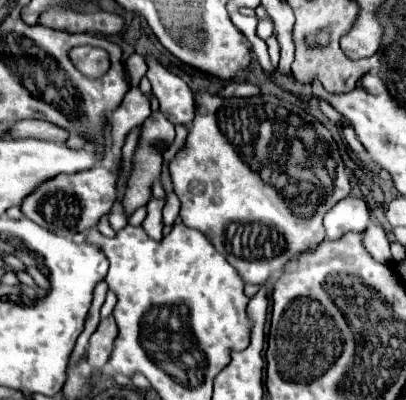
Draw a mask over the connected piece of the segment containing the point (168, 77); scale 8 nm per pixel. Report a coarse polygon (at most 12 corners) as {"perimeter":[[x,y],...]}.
{"perimeter":[[150,68],[152,92],[172,124],[194,120],[196,96],[182,78]]}

